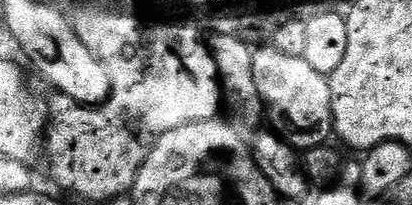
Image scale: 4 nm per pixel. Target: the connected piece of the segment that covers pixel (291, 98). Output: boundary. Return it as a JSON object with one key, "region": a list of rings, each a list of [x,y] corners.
{"region":[[[262,46],[255,51],[252,58],[252,78],[256,78],[256,90],[260,94],[268,120],[271,120],[273,131],[296,150],[315,148],[327,143],[334,136],[334,119],[330,105],[330,81],[320,75],[302,58],[291,58],[288,54],[280,54],[272,46]]]}

